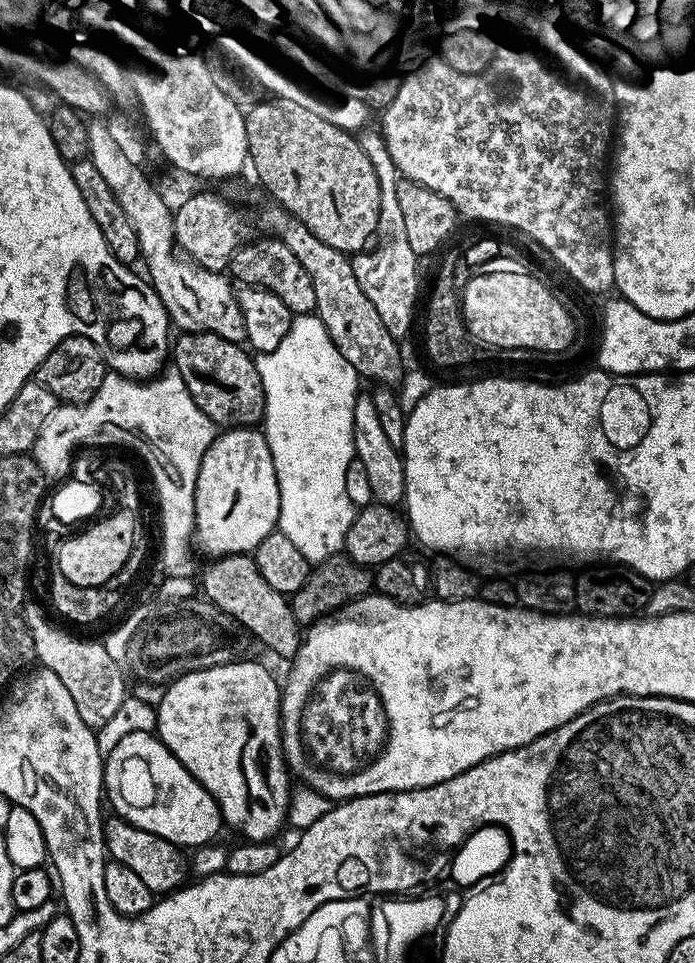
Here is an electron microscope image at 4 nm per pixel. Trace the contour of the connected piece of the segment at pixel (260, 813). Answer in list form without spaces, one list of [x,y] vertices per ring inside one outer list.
[[[240,660],[235,662],[221,662],[218,666],[207,668],[206,670],[198,670],[197,672],[187,672],[185,676],[177,676],[163,689],[164,697],[161,698],[160,704],[156,708],[156,732],[160,737],[160,741],[170,750],[170,754],[174,754],[174,758],[178,758],[178,762],[182,762],[182,766],[186,766],[186,770],[190,770],[190,774],[199,784],[211,794],[212,799],[220,808],[220,814],[225,825],[228,824],[232,828],[237,828],[241,832],[245,841],[249,840],[272,840],[275,832],[280,827],[285,827],[288,819],[288,802],[292,799],[293,789],[288,788],[288,764],[286,753],[284,750],[284,739],[280,737],[280,694],[282,691],[278,680],[275,680],[266,669],[260,664],[255,664],[252,660]]]

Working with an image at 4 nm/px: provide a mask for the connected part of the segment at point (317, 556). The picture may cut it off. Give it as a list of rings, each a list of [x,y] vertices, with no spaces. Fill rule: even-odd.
[[[315,314],[296,316],[295,319],[293,319],[290,330],[286,334],[286,338],[282,338],[281,344],[274,350],[259,353],[259,355],[255,357],[255,361],[258,378],[262,382],[262,390],[264,391],[262,431],[266,442],[270,446],[270,454],[274,458],[274,470],[276,471],[278,490],[280,491],[280,523],[278,525],[278,531],[287,536],[292,536],[294,532],[294,539],[296,543],[300,545],[302,554],[306,554],[309,564],[315,566],[322,563],[323,560],[329,560],[330,557],[337,555],[338,548],[335,548],[332,544],[339,545],[344,541],[358,511],[356,504],[350,502],[350,494],[346,494],[346,470],[354,463],[352,431],[354,430],[354,402],[358,395],[358,389],[356,389],[358,374],[354,370],[354,366],[350,366],[350,362],[346,362],[346,358],[342,358],[338,346],[334,346],[334,342],[330,338],[326,326],[321,322],[319,316]],[[299,436],[304,440],[308,440],[308,444],[300,444],[297,446],[296,464],[292,464],[292,440],[298,439]],[[292,480],[296,480],[296,532],[292,529]]]

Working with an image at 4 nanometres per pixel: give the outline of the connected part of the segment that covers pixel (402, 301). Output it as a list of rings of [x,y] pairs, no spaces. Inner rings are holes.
[[[365,131],[359,137],[362,150],[373,163],[374,173],[378,178],[378,189],[381,191],[380,213],[378,214],[375,233],[376,249],[365,250],[351,257],[354,278],[358,278],[358,286],[374,302],[374,310],[378,310],[378,318],[390,330],[396,340],[403,341],[404,335],[412,328],[412,311],[416,308],[416,287],[420,280],[416,277],[418,258],[414,250],[410,250],[410,242],[406,238],[406,222],[402,219],[402,205],[398,202],[398,182],[402,179],[396,170],[397,157],[388,149],[388,144],[376,132]]]

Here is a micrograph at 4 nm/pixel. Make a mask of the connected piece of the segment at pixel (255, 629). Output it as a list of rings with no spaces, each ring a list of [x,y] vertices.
[[[251,555],[221,556],[213,559],[204,572],[203,595],[218,606],[225,617],[237,620],[248,632],[253,632],[270,651],[290,662],[298,654],[302,641],[302,626],[294,618],[289,597],[274,590],[258,571]]]

